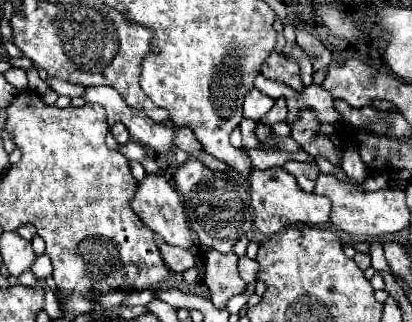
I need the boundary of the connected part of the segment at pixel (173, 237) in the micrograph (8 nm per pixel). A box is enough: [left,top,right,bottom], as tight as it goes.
[130,174,194,248]

